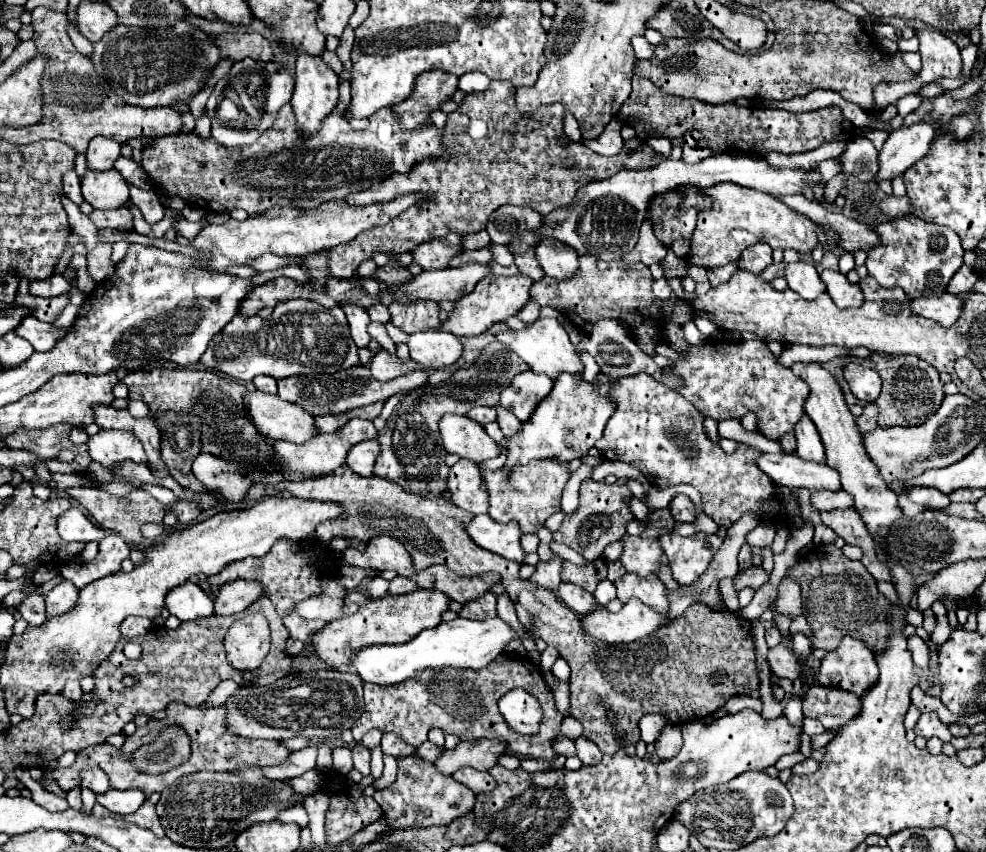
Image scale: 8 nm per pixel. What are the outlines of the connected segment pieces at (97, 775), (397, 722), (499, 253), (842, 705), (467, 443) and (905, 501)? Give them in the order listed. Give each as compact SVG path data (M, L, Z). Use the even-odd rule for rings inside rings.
M91 768L91 770L83 770L83 782L85 788L93 790L95 794L105 794L111 786L109 786L109 778L101 768Z
M499 654L491 664L481 670L429 670L401 682L399 686L375 686L365 684L365 716L353 724L351 732L359 742L365 732L371 728L381 730L383 734L395 734L403 742L411 746L419 746L427 740L427 732L431 728L441 728L445 734L455 734L461 740L477 740L477 738L495 738L507 746L511 746L511 754L519 758L543 758L553 760L557 754L551 748L553 738L559 734L563 716L557 712L553 694L547 688L545 680L541 678L539 666L525 658L509 658ZM513 688L525 688L533 692L543 708L541 718L541 732L533 736L517 734L511 726L503 720L501 712L497 710L497 700Z
M491 244L489 248L491 248L491 252L493 252L493 258L495 258L501 266L511 266L511 264L513 264L513 258L511 258L507 246L493 246L493 244Z
M807 684L801 696L803 714L819 720L825 728L839 728L859 710L859 696L835 686Z
M445 414L439 420L439 432L449 454L457 454L475 464L481 464L499 454L497 442L487 436L479 422L467 416Z
M905 490L899 494L899 506L903 506L903 514L905 514L905 516L915 516L917 512L925 510L923 506L915 506L915 504L907 498L907 492L905 492Z

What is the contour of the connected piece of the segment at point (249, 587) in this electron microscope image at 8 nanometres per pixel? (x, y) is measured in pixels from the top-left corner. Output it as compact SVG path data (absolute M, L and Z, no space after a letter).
M233 580L227 582L223 588L219 588L219 594L215 598L215 614L227 616L227 614L239 614L247 610L253 602L263 596L263 586L259 582L249 580Z

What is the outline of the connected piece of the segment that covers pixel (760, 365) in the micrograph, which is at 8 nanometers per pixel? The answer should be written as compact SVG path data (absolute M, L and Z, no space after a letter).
M739 340L739 342L705 342L701 346L687 346L685 350L677 350L679 360L669 360L669 364L663 368L665 376L675 376L683 380L683 386L677 388L677 392L689 400L703 418L713 418L717 422L727 418L743 418L747 412L757 414L757 430L773 440L779 442L785 434L795 430L795 424L803 416L803 402L807 400L807 384L797 378L791 368L779 364L777 356L771 354L767 348L767 342L763 340Z

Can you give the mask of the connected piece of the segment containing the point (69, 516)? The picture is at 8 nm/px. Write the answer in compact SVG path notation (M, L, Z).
M69 508L67 512L63 512L57 520L57 530L59 536L67 542L99 542L105 536L105 530L95 526L79 508Z

